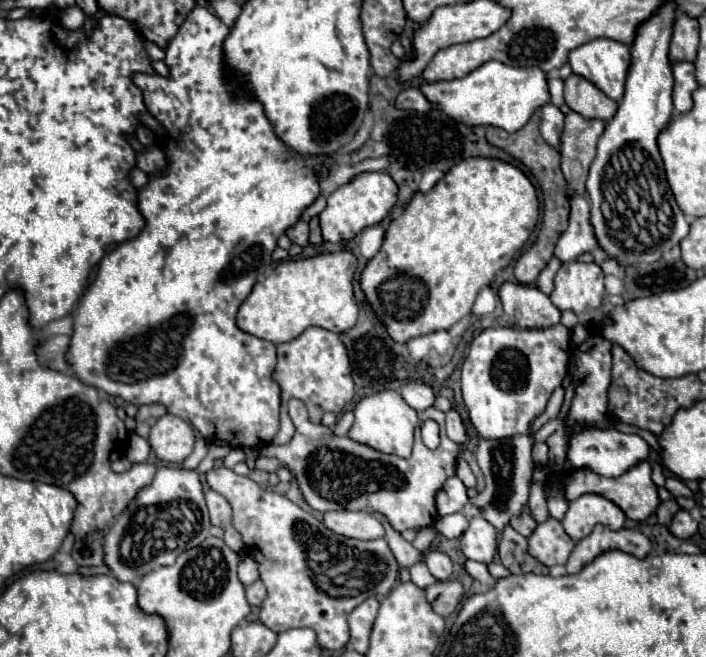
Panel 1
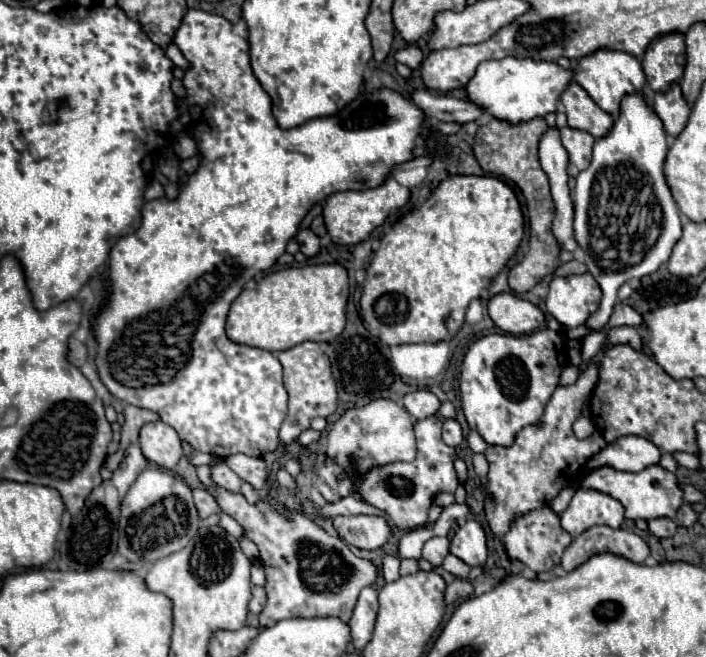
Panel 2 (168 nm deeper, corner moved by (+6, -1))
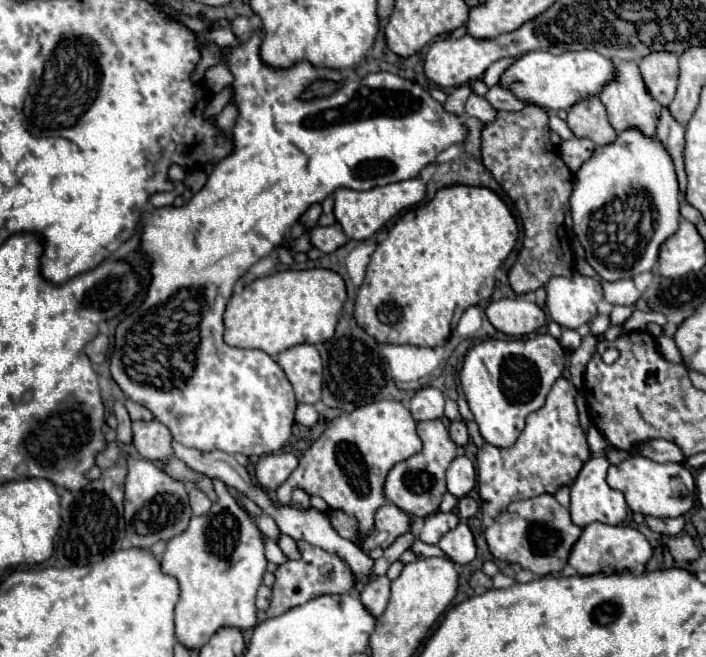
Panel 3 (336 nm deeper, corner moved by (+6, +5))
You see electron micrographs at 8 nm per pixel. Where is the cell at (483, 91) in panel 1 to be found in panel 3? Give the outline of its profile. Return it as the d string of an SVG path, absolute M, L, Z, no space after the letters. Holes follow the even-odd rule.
M527 52L519 56L499 78L501 88L509 90L521 102L535 104L549 110L569 110L577 100L599 94L599 90L615 76L613 60L593 52L563 52L559 56L551 52Z

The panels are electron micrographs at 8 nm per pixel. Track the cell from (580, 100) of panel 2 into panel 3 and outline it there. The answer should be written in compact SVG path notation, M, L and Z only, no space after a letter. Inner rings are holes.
M587 96L575 102L569 108L567 124L577 138L593 138L593 142L599 146L613 142L613 138L617 136L607 120L605 106L597 96Z

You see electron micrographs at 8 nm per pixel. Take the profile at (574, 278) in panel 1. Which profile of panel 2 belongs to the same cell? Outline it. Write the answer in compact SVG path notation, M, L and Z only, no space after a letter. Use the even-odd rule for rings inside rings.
M555 276L549 284L547 312L565 328L577 328L587 322L587 318L597 312L601 300L601 288L593 276Z

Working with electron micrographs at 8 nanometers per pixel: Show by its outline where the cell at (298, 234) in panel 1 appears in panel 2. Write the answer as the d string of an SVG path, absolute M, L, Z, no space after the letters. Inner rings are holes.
M299 230L297 240L301 244L301 252L305 256L317 256L321 250L321 240L317 234L313 234L311 230Z

